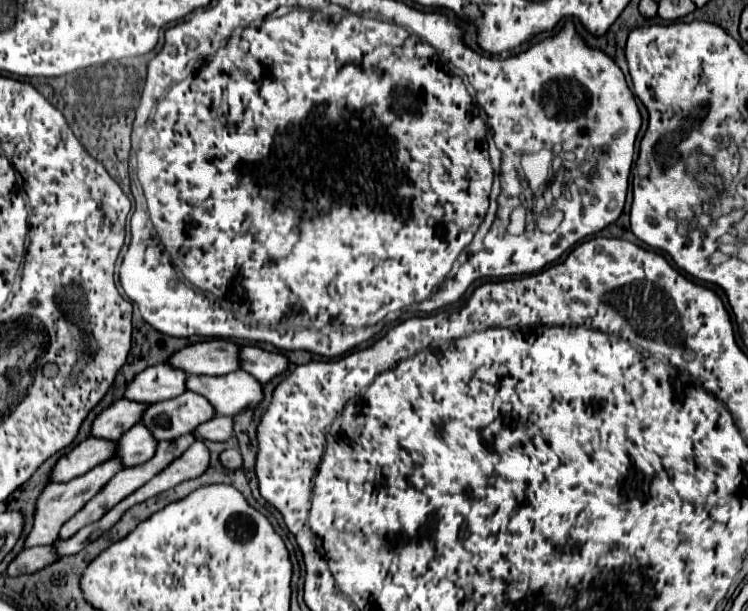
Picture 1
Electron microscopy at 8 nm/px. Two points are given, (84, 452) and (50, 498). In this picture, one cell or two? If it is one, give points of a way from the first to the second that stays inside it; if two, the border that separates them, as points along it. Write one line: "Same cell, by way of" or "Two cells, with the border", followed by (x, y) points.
Two cells, with the border (50, 483), (68, 483), (78, 476), (85, 475), (87, 471), (96, 467), (99, 463), (104, 463), (113, 458)

